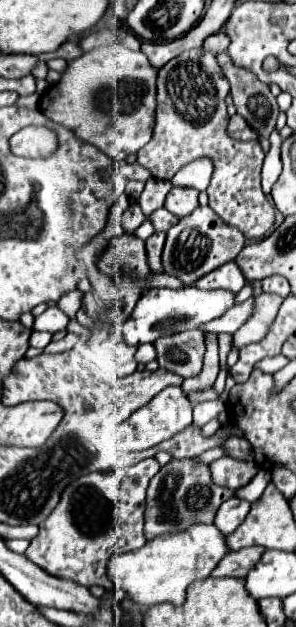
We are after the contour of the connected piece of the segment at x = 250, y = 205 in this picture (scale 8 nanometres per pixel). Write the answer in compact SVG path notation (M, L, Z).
M202 49L184 51L172 61L168 61L158 71L158 107L156 107L156 127L154 137L148 145L144 145L138 153L138 161L142 167L146 167L152 177L156 179L172 179L180 167L184 167L190 161L196 159L210 159L214 163L214 173L210 180L210 187L206 190L210 197L210 207L230 225L238 227L248 239L258 239L274 225L274 207L262 193L260 185L260 169L264 161L264 151L258 141L236 141L226 135L228 125L228 113L226 113L226 95L230 91L228 79L222 75L220 65L216 63L216 57Z

